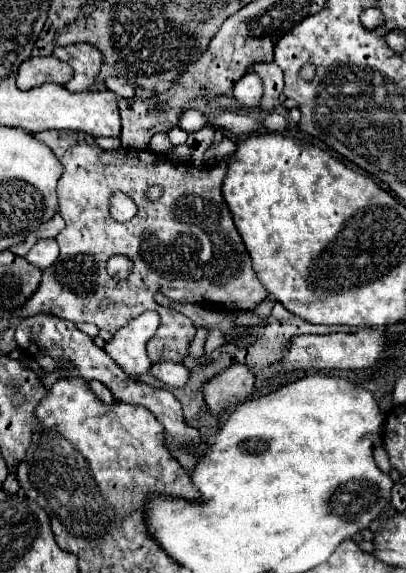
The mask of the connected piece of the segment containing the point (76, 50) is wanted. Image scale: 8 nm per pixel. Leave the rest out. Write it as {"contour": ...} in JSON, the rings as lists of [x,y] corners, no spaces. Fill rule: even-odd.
{"contour":[[[73,44],[65,48],[55,48],[53,56],[67,62],[75,72],[73,78],[65,84],[69,92],[87,92],[93,86],[95,78],[99,76],[103,64],[101,52],[97,52],[97,48],[93,48],[91,44]]]}

